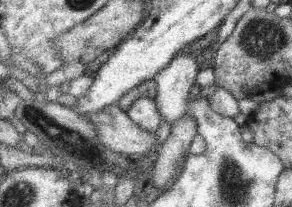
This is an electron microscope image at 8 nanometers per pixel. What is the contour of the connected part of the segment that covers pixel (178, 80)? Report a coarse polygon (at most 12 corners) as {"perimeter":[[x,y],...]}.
{"perimeter":[[177,54],[152,77],[166,124],[187,113],[200,68]]}

